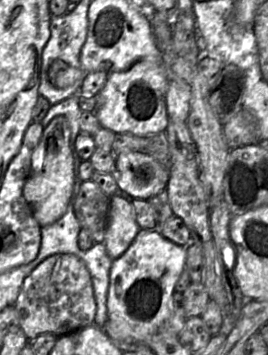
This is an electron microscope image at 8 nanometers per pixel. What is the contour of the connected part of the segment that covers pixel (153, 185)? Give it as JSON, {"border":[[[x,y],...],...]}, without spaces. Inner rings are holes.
{"border":[[[134,151],[115,154],[115,168],[111,174],[120,191],[142,200],[165,190],[169,178],[167,165],[148,154]]]}

